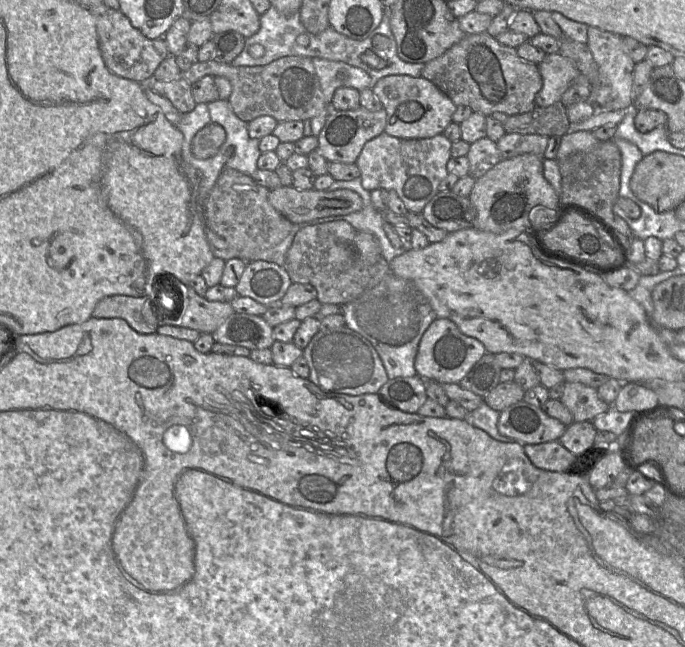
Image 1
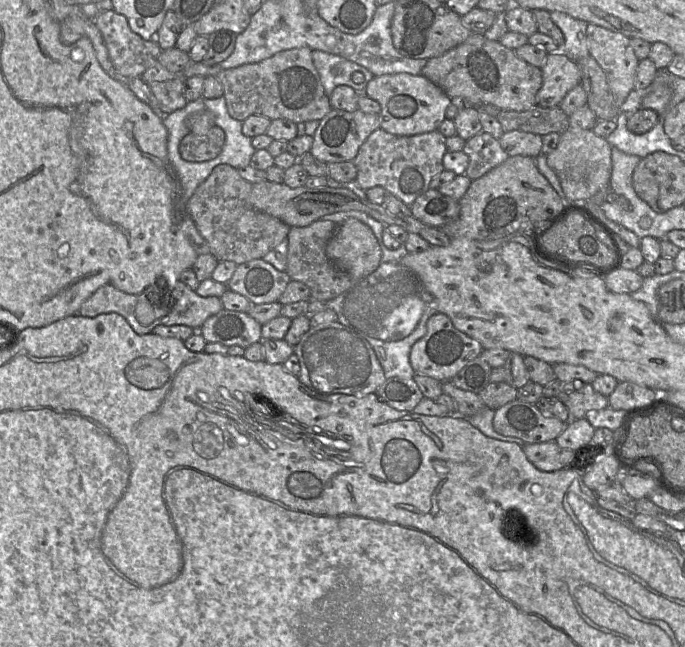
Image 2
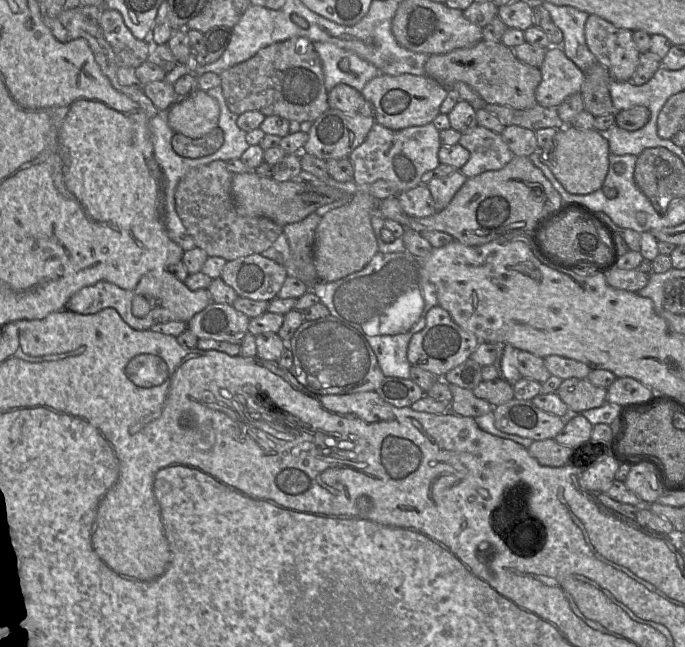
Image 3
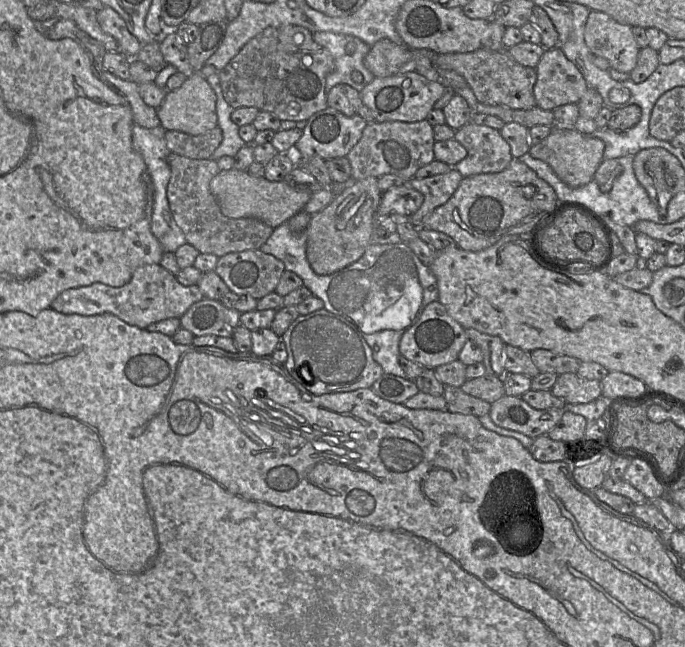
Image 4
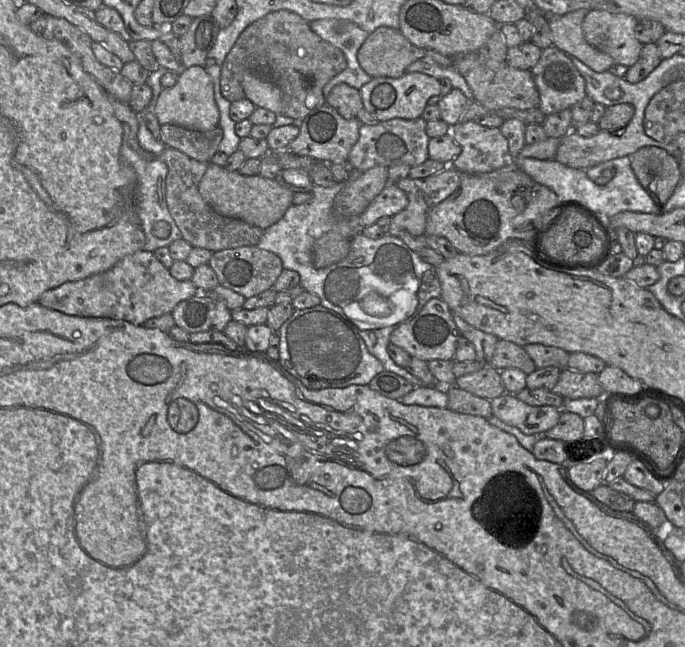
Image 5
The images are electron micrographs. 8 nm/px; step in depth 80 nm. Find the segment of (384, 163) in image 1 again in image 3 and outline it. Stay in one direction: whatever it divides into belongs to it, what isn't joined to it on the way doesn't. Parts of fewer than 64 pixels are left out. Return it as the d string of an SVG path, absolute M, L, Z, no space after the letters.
M375 122L364 142L348 157L354 167L353 181L360 187L367 187L377 180L386 180L395 184L399 192L419 186L422 175L440 164L438 152L442 144L439 132L433 123L391 130Z

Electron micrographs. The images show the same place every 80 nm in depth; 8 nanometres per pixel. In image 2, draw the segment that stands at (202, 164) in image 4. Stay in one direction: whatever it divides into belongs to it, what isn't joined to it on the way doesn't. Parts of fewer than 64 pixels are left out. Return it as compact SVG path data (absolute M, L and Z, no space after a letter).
M228 164L216 166L188 201L188 212L210 253L218 260L242 264L262 257L280 244L290 226L267 213L255 209L250 202L252 184Z

